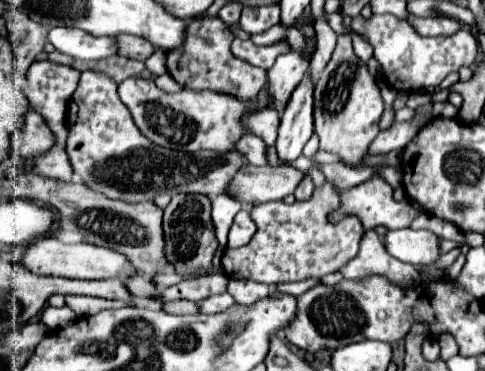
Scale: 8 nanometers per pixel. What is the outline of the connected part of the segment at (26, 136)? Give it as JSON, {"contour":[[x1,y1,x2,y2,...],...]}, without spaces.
{"contour":[[35,110,27,112,27,122,23,124,23,158,37,158,47,154,55,146,55,134,43,122,43,116]]}

